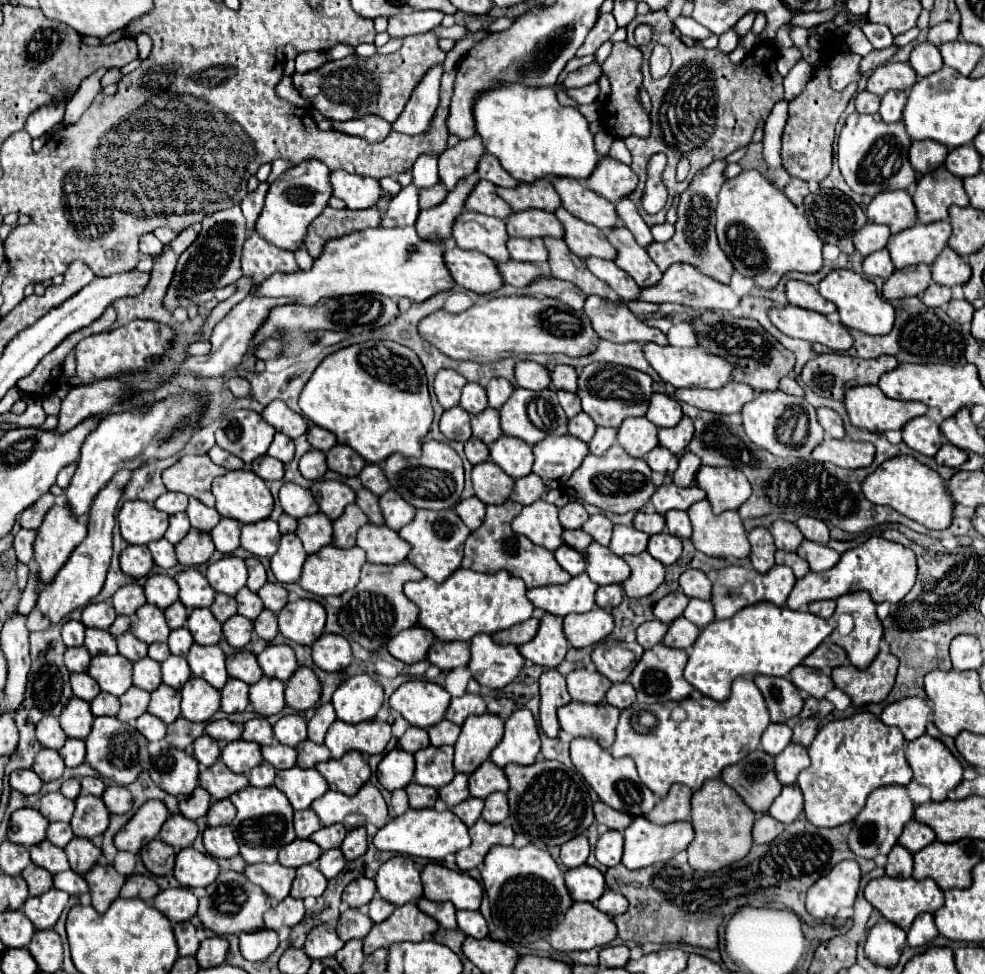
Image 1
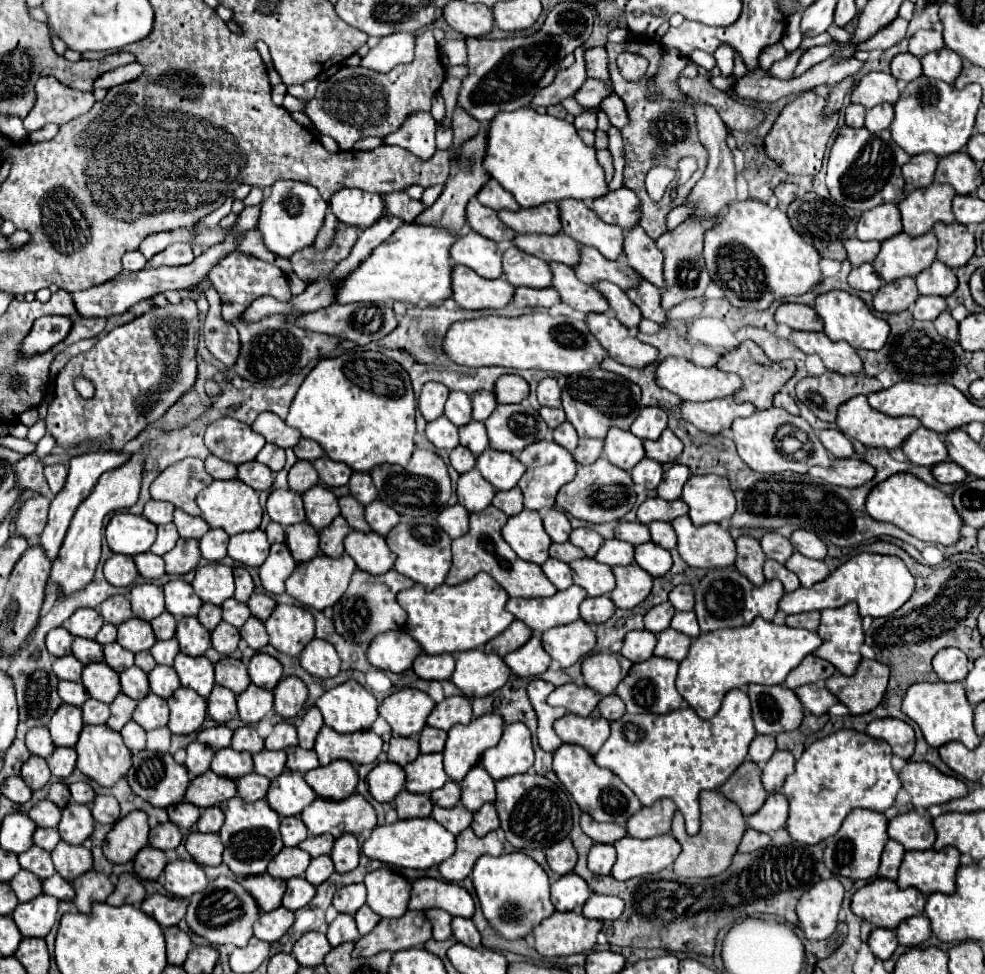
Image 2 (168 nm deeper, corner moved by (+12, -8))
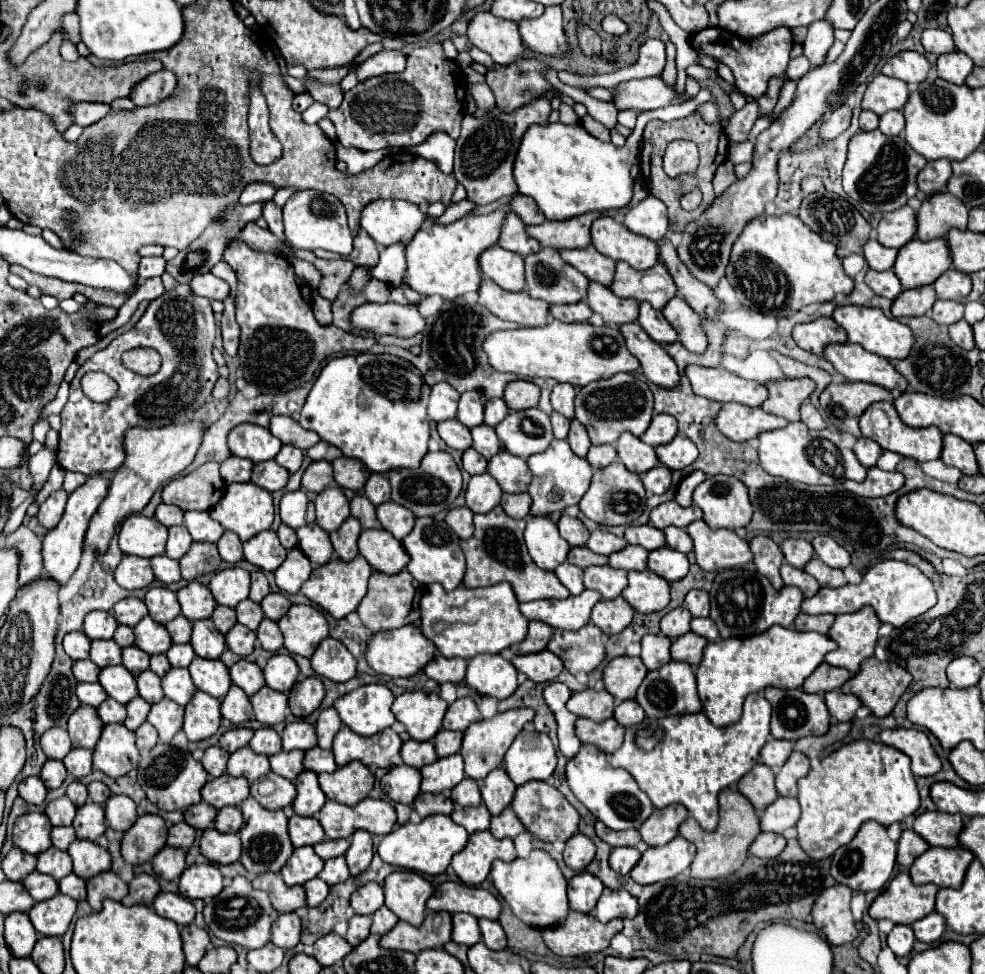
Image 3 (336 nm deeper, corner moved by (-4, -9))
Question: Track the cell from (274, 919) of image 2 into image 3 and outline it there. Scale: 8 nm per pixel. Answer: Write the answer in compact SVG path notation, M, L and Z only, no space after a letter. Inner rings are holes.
M282 913L272 925L270 941L280 949L292 949L300 941L300 917L296 913Z

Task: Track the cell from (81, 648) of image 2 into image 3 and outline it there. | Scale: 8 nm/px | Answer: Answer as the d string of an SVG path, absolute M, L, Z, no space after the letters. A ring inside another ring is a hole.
M92 641L90 659L92 659L98 667L120 665L120 663L122 663L122 649L120 649L114 641Z

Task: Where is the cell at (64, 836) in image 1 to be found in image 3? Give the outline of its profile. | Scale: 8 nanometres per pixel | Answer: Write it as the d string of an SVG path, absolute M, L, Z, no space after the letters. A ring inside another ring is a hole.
M54 827L52 829L52 845L58 847L60 851L66 851L68 845L76 839L74 827Z

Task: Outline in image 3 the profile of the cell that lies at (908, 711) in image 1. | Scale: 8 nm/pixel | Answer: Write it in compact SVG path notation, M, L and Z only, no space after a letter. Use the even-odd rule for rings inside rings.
M886 729L878 739L884 745L908 755L912 761L912 773L916 777L932 777L942 767L928 737L918 729Z

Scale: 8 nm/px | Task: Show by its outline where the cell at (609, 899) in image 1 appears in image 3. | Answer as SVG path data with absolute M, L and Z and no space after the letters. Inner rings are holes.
M604 889L596 903L596 919L608 923L612 919L632 919L638 913L638 901L626 889Z

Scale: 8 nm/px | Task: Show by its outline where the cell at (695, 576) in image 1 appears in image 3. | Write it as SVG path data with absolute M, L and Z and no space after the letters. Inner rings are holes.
M694 589L686 595L686 609L694 615L694 617L708 617L710 611L710 599L708 593L704 589Z

